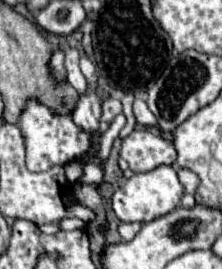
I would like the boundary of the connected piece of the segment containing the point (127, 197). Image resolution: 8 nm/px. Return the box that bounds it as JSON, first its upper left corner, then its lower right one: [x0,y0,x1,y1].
[113,166,183,222]

